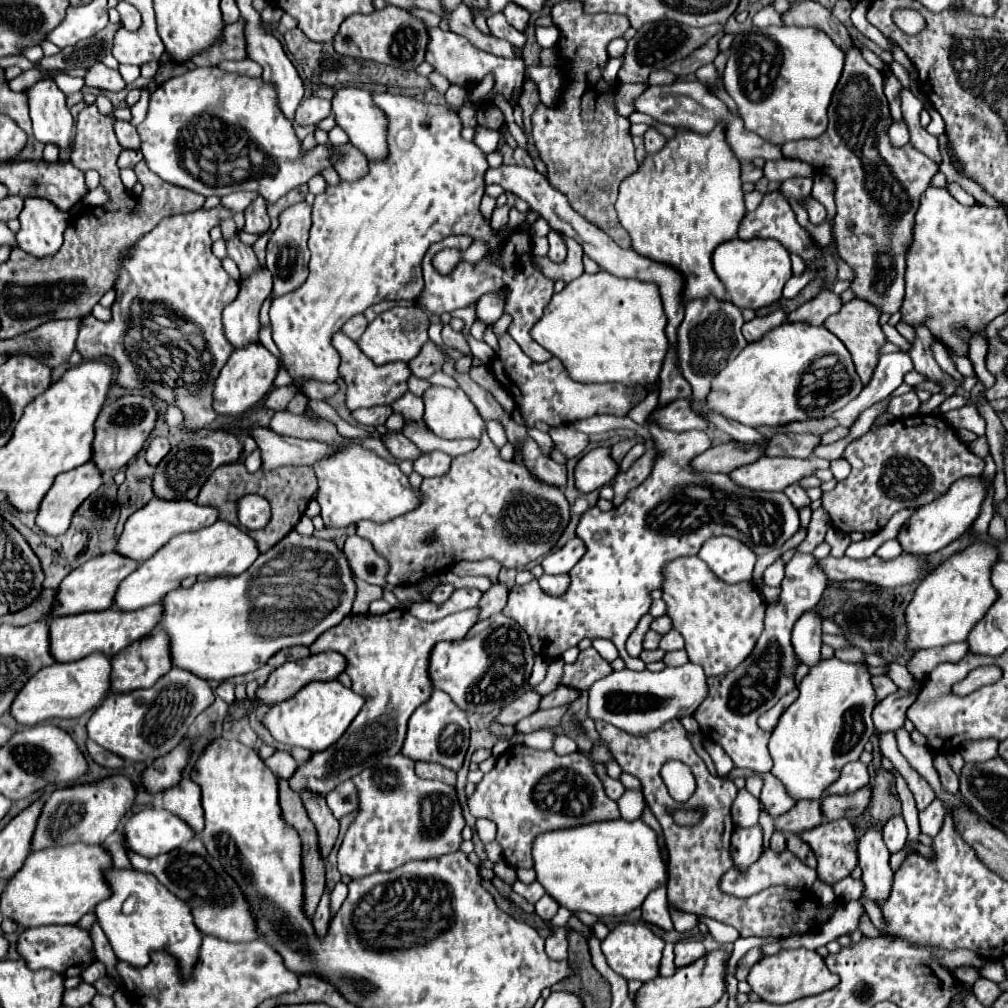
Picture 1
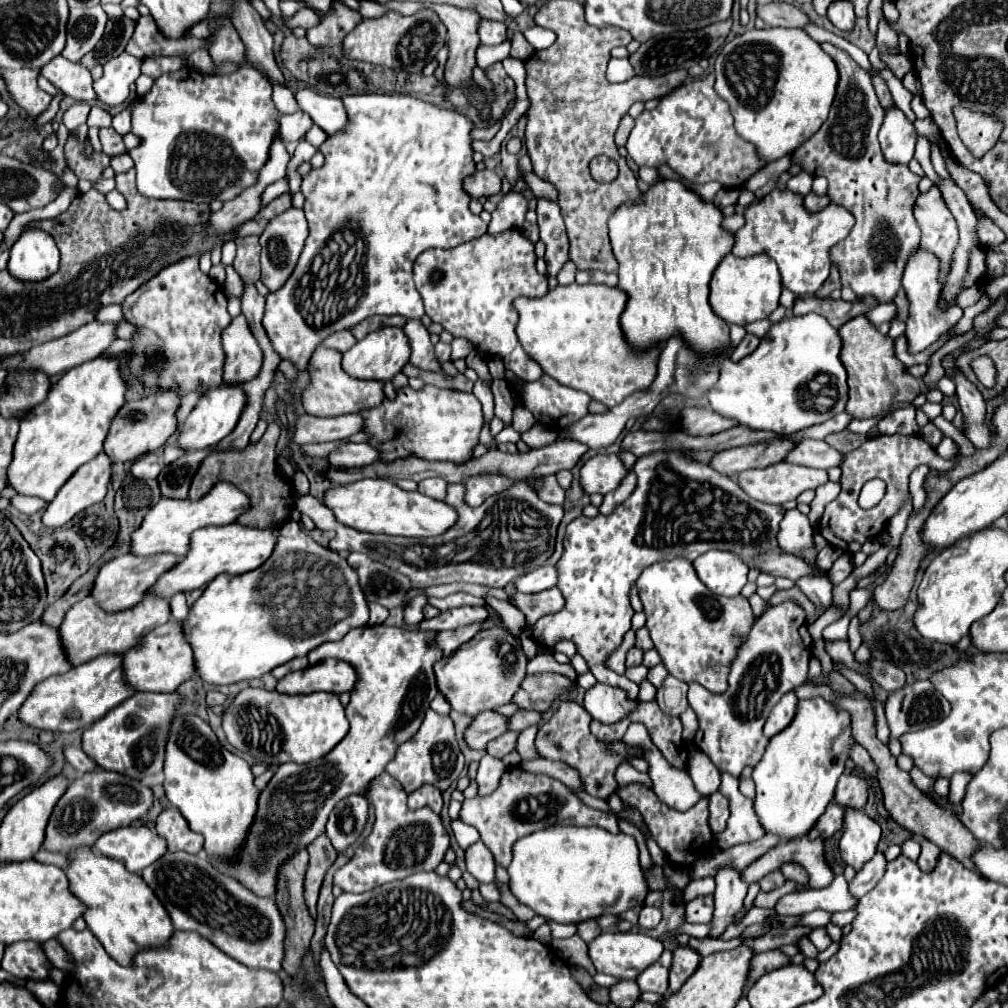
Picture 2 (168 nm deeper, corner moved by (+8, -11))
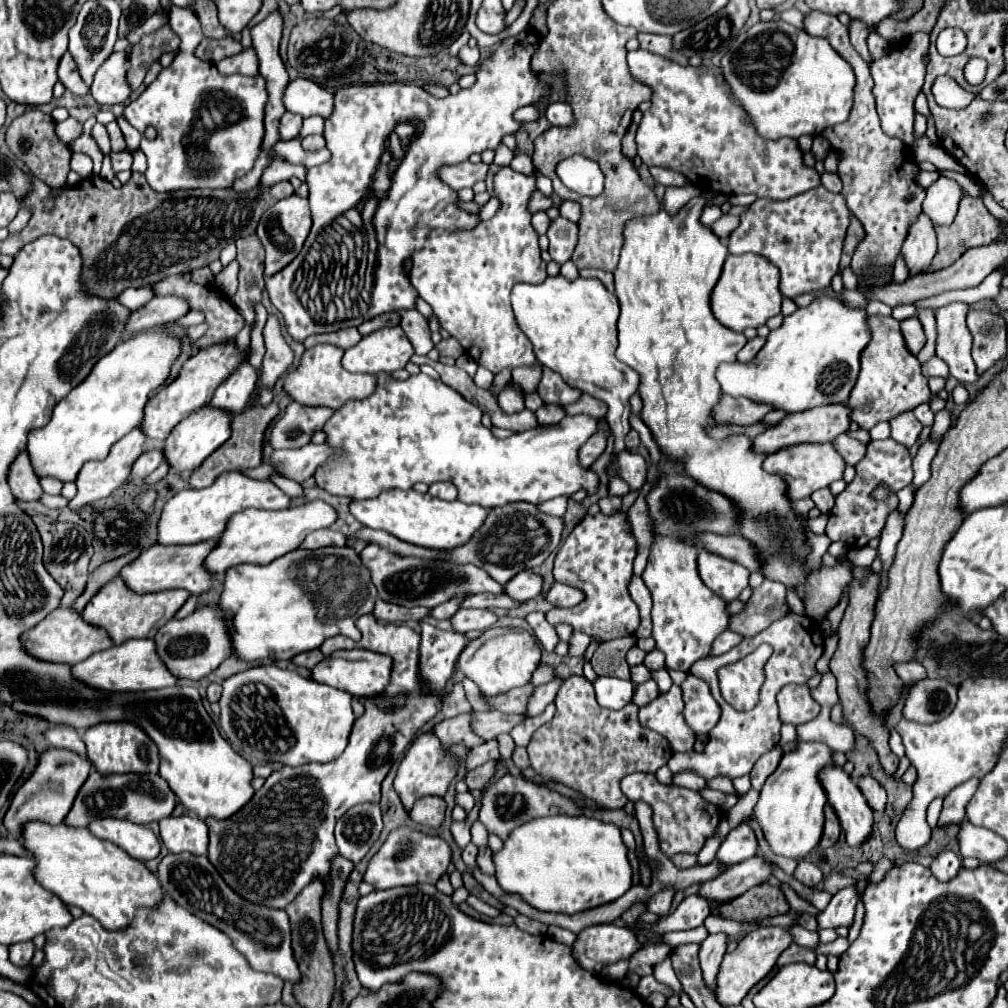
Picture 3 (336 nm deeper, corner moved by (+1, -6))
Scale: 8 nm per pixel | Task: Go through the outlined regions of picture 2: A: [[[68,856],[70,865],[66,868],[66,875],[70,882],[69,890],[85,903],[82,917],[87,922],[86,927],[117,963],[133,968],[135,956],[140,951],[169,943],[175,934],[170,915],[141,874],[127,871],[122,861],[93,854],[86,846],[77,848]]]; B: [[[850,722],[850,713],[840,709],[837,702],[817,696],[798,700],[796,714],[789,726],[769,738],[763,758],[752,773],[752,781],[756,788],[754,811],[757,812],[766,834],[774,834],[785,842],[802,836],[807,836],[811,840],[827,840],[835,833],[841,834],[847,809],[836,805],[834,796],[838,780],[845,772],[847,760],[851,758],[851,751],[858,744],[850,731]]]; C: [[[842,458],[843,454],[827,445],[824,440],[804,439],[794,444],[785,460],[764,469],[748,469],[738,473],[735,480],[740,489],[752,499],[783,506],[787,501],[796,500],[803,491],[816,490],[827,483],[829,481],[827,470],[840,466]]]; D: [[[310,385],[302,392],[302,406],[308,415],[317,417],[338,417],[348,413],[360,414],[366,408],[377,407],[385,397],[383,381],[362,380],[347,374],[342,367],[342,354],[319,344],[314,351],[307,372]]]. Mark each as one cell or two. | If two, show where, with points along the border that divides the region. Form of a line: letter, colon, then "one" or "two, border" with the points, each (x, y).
A: one
B: two, border (833, 802), (831, 801), (825, 807), (806, 835)
C: two, border (784, 460), (805, 466), (826, 470)
D: one

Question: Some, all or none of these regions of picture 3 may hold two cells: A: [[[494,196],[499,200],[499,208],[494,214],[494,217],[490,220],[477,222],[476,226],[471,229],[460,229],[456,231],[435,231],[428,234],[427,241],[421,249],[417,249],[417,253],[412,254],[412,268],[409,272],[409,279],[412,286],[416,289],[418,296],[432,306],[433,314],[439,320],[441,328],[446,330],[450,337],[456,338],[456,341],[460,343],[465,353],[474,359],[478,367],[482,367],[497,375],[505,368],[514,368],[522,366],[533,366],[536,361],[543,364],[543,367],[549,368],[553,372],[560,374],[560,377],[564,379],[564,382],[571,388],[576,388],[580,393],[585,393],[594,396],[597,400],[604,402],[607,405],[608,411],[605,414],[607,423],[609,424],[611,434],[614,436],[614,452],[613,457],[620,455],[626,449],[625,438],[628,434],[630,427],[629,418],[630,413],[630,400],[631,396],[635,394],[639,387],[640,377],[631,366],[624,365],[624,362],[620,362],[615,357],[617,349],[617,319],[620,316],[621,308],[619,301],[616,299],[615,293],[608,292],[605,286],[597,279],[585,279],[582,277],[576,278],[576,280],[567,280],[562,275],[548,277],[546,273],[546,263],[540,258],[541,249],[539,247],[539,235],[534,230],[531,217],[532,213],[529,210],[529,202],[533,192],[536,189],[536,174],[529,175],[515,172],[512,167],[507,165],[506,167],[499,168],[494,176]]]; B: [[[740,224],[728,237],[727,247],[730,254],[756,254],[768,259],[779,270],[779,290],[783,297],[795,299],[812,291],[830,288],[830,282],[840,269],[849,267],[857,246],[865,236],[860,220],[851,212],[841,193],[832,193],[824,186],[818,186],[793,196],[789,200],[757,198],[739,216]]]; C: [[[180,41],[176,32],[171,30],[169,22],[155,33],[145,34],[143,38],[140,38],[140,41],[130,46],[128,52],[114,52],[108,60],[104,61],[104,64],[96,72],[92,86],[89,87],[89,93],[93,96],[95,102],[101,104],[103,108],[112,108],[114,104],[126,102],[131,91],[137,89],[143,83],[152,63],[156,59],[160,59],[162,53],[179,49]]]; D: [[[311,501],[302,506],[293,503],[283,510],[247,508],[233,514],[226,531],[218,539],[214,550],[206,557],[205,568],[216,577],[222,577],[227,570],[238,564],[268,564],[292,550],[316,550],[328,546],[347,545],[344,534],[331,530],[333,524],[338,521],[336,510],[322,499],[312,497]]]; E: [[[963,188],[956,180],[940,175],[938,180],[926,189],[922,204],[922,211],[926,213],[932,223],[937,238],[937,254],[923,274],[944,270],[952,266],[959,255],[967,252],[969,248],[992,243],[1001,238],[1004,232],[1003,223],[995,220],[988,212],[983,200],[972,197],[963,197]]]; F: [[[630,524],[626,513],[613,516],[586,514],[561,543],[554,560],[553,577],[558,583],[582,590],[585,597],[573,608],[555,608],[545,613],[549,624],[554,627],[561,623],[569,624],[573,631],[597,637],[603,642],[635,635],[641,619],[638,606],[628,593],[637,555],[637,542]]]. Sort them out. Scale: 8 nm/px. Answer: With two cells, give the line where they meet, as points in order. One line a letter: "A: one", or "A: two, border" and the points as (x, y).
A: two, border (547, 277), (540, 283), (520, 281), (510, 292), (515, 324), (531, 344), (537, 360)
B: two, border (851, 215), (843, 237), (838, 262), (839, 269)
C: two, border (128, 52), (125, 80), (132, 89)
D: two, border (330, 529), (320, 528), (312, 531), (299, 544), (299, 548)
E: two, border (963, 197), (959, 201), (956, 213), (950, 223), (934, 224)
F: one

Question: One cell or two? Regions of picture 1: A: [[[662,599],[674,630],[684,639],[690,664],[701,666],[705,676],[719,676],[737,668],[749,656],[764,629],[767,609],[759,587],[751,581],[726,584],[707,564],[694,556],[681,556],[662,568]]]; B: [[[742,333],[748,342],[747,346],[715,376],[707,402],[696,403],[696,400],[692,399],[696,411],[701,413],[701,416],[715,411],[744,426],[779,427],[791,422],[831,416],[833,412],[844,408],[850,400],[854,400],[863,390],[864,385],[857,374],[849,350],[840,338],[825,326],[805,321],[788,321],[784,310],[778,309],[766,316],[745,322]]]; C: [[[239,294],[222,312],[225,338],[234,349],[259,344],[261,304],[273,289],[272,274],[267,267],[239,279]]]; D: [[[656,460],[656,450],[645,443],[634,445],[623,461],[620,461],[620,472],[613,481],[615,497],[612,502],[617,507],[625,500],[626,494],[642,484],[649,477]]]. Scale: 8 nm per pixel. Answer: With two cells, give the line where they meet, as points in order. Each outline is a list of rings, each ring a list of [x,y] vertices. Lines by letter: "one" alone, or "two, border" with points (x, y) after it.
A: one
B: two, border (786, 320), (769, 329), (759, 339), (748, 343)
C: one
D: two, border (646, 446), (644, 453), (639, 458), (626, 470), (620, 471)

